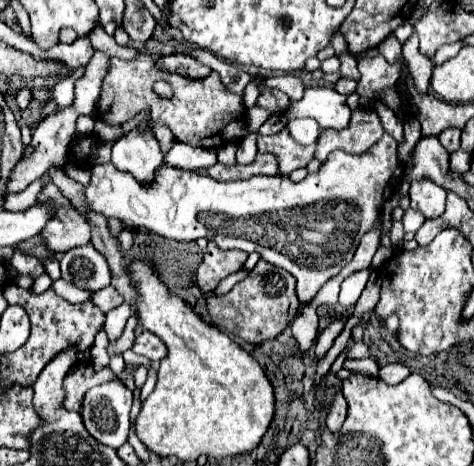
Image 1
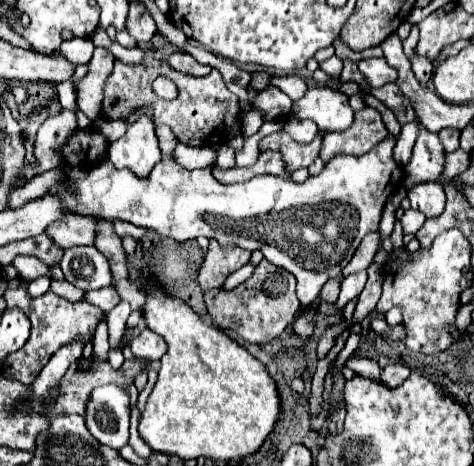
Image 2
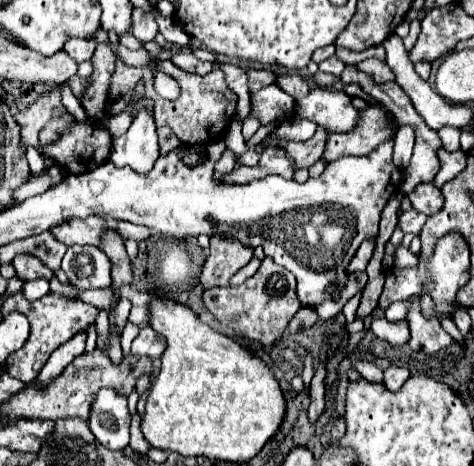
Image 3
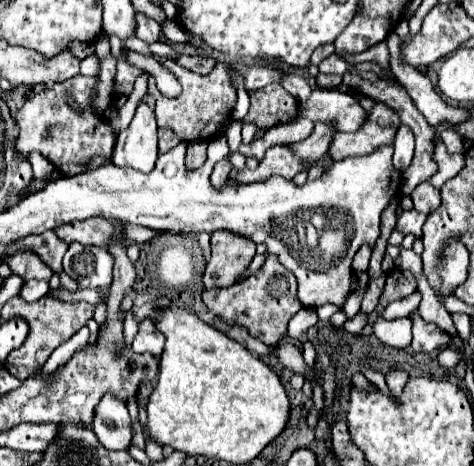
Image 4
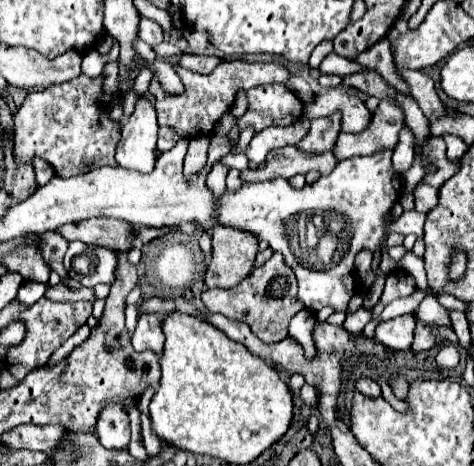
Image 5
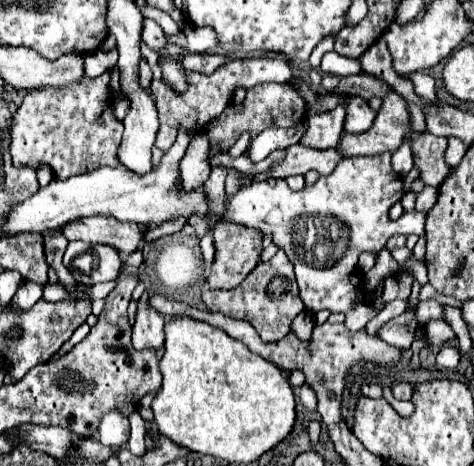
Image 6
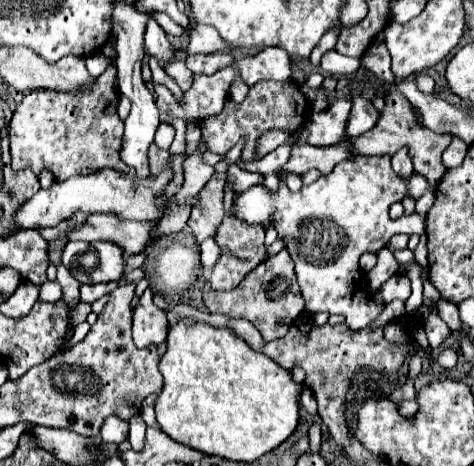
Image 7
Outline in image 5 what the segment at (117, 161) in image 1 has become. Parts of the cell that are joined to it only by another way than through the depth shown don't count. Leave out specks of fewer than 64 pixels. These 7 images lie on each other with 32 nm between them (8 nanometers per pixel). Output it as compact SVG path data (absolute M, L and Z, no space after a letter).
M142 94L136 100L134 112L124 124L122 140L116 148L116 162L124 168L138 170L142 174L154 168L158 120L152 102Z

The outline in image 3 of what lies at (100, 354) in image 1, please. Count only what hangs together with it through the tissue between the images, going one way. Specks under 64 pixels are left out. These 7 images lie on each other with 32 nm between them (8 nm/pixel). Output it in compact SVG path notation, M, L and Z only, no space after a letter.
M98 310L96 316L96 330L98 330L98 340L96 340L96 348L104 348L106 346L106 338L108 338L108 314L106 310Z

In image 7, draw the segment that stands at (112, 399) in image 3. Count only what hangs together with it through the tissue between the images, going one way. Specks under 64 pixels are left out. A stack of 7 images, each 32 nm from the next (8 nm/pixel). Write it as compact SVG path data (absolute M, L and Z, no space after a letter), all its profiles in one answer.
M110 416L106 422L104 422L104 428L100 430L100 436L104 442L112 442L112 444L120 444L128 438L128 422L116 418L116 416Z

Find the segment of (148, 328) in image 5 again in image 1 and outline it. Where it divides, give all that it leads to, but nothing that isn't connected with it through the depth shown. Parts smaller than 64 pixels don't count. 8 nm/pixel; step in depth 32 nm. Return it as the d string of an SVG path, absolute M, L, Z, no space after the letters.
M144 330L144 332L136 338L132 350L134 350L136 354L146 356L148 360L156 360L156 362L166 356L166 346L162 344L162 340L160 340L156 334L148 332L148 330Z

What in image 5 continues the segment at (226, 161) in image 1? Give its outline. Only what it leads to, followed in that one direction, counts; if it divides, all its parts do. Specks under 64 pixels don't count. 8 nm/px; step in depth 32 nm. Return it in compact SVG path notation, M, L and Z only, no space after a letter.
M218 162L218 164L212 166L212 170L210 170L208 178L206 178L206 186L212 190L212 194L214 194L216 198L222 196L224 190L226 190L226 186L224 186L224 182L226 182L226 174L228 174L228 168L222 166L222 164Z

